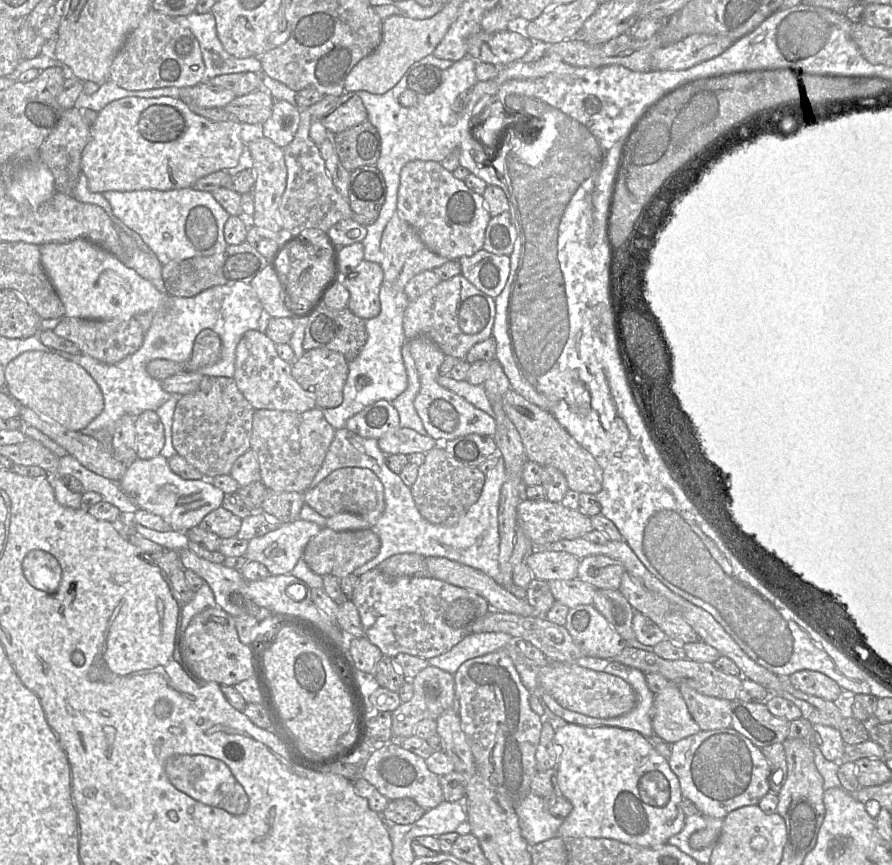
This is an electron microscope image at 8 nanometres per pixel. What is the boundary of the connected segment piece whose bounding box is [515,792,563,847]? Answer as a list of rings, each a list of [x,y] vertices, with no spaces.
[[[530,792],[515,810],[521,834],[530,847],[557,837],[563,819],[552,816],[541,797]]]

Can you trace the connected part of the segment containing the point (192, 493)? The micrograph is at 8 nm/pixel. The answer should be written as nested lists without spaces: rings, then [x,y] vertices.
[[[162,455],[151,459],[136,459],[128,465],[119,486],[138,509],[160,516],[172,530],[183,532],[198,526],[208,513],[219,508],[225,494],[206,478],[181,478],[170,469],[168,459]]]

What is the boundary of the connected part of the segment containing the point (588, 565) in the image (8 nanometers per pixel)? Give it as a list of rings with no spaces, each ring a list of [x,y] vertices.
[[[592,555],[580,560],[578,578],[596,589],[616,589],[621,585],[624,566],[606,555]]]

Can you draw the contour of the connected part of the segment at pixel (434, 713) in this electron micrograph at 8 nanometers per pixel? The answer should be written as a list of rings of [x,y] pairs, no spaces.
[[[428,666],[412,680],[414,693],[412,698],[392,712],[392,735],[410,737],[415,734],[416,725],[423,719],[436,720],[445,710],[453,707],[455,699],[454,675],[437,667]]]

